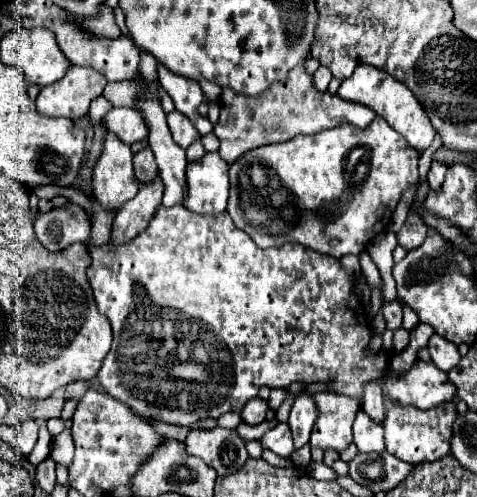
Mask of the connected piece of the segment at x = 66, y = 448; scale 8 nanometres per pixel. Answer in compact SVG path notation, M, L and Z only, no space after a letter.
M65 428L61 434L57 434L51 440L51 458L57 464L63 464L65 468L69 468L69 464L73 462L73 452L75 452L73 436L71 436L71 430Z

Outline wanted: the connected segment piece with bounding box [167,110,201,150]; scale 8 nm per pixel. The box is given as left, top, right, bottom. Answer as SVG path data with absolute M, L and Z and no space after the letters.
M177 110L167 114L167 124L169 124L175 144L179 144L183 150L187 150L193 142L197 142L201 138L197 128L193 128L191 120L187 116L181 116L181 112L177 112Z

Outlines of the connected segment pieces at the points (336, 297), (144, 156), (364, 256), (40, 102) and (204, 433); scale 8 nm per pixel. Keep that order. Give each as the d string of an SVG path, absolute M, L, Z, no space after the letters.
M163 204L157 208L157 212L153 214L153 220L149 222L149 226L137 234L135 238L123 242L123 244L113 244L111 240L103 246L95 246L91 240L85 242L89 256L91 256L91 264L87 268L87 278L93 284L93 294L95 294L95 302L101 314L105 314L113 326L113 346L97 374L99 384L103 386L103 390L113 396L115 400L127 404L133 412L141 414L143 418L151 418L151 420L161 420L167 424L181 424L181 426L193 426L195 422L203 420L203 418L219 418L225 412L241 412L241 408L257 396L261 386L269 386L269 388L285 388L293 382L327 382L333 380L335 384L331 386L331 392L337 394L347 394L353 398L363 398L363 384L379 378L383 374L389 374L389 366L385 356L377 354L363 354L365 346L371 340L371 330L367 326L367 318L365 318L365 310L361 304L357 304L355 296L353 296L353 288L349 292L349 276L345 274L345 270L341 268L339 260L333 260L333 256L325 256L321 252L313 252L301 244L283 244L281 248L269 248L269 250L261 250L243 230L235 228L231 216L225 212L221 216L201 216L197 212L187 210L185 206L173 206L173 208L165 208Z
M143 148L139 154L133 156L135 176L141 184L149 184L157 178L157 162L153 160L153 152L149 148Z
M361 252L359 254L359 260L361 260L361 270L363 270L363 276L367 280L367 286L381 292L381 274L379 274L375 262L371 260L369 252Z
M69 66L65 76L41 88L35 104L41 116L77 120L89 112L93 98L101 96L107 80L93 68Z
M193 428L185 440L187 452L191 456L203 458L209 466L217 470L219 476L239 470L249 458L245 450L245 440L235 430L225 428Z

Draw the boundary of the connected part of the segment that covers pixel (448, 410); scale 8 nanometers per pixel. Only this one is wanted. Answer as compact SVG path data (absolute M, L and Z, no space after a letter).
M385 402L385 444L387 452L397 456L403 462L409 464L423 464L423 462L435 462L451 454L449 440L453 436L453 418L457 416L457 404L455 402L443 402L429 410L413 408L413 404L397 404L397 402Z

